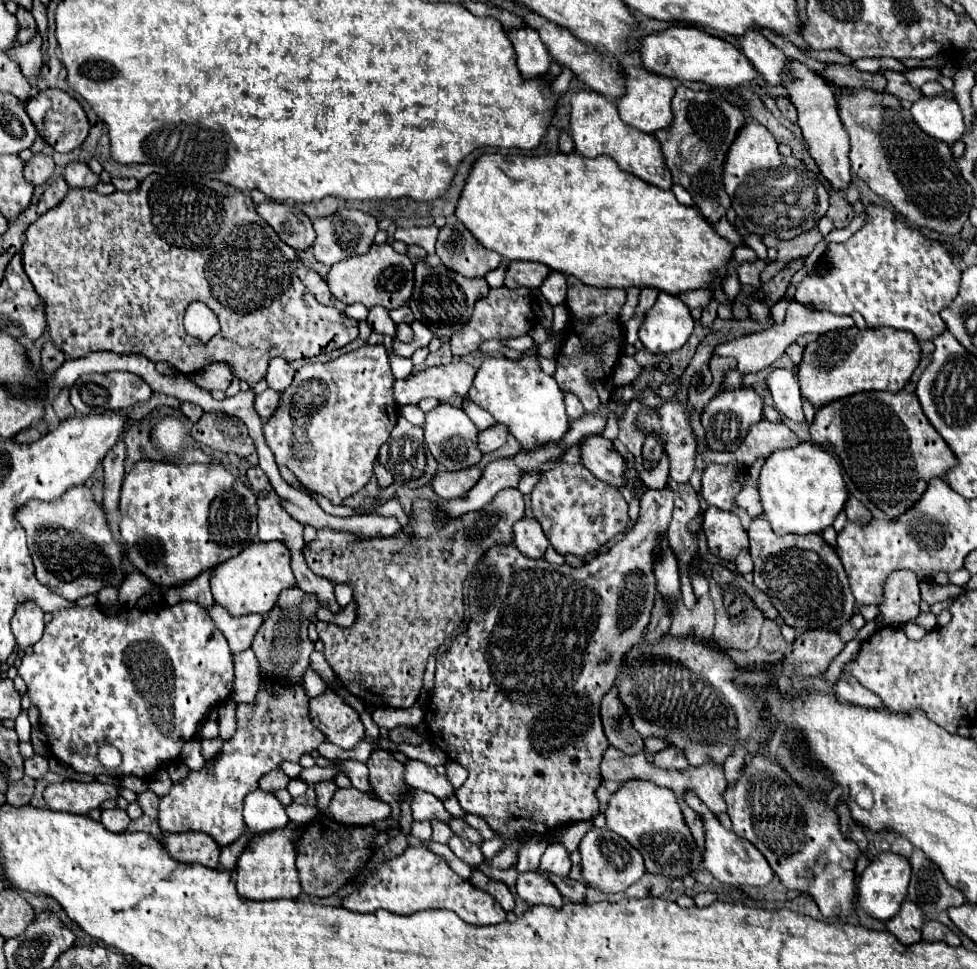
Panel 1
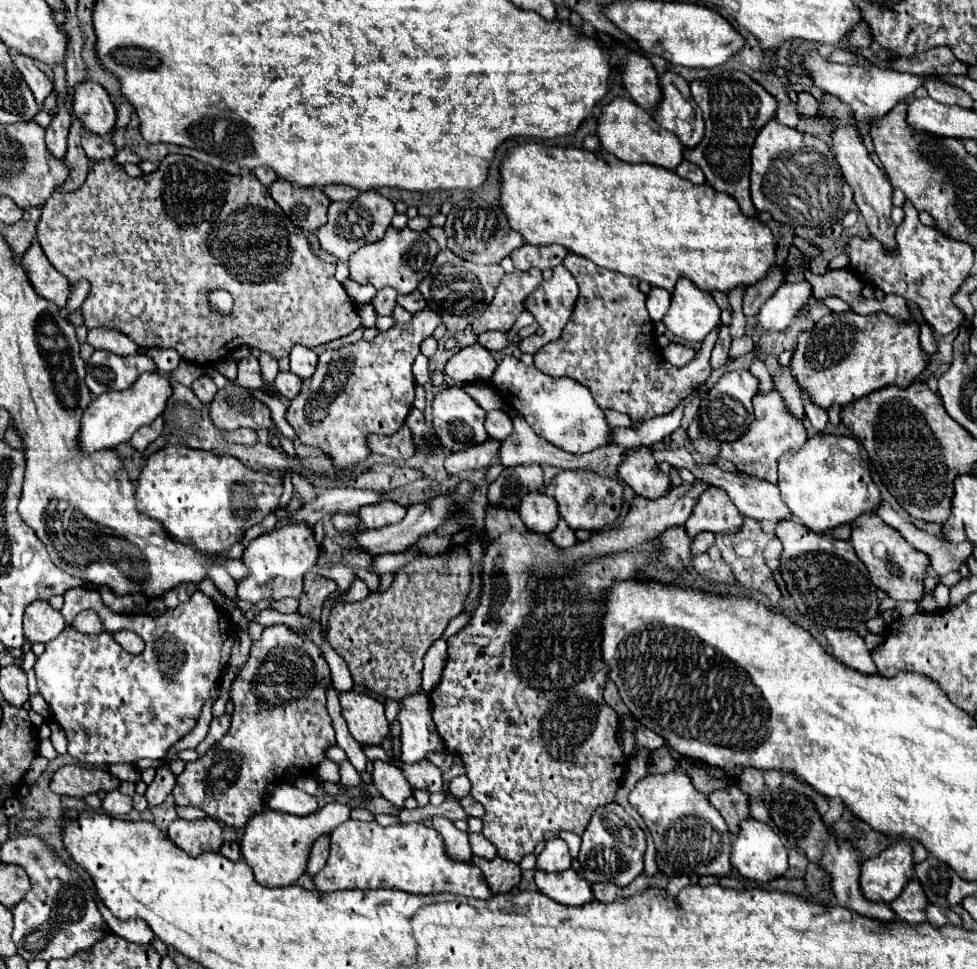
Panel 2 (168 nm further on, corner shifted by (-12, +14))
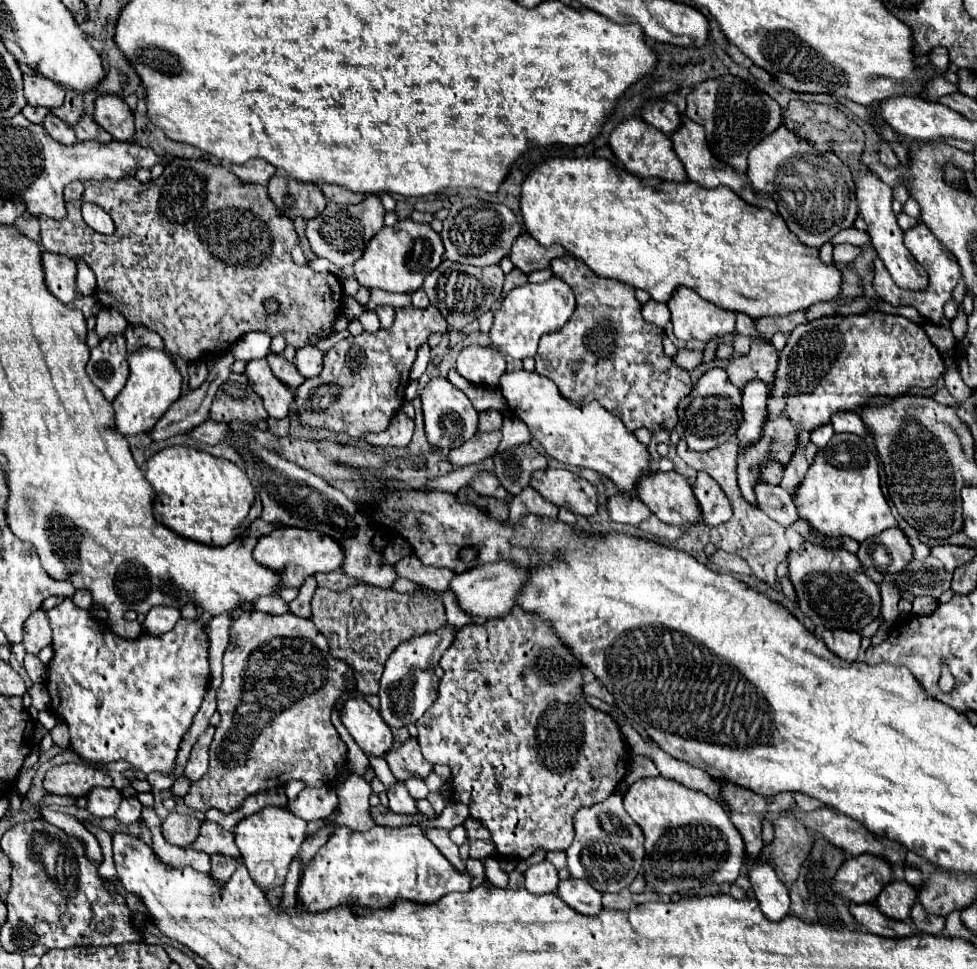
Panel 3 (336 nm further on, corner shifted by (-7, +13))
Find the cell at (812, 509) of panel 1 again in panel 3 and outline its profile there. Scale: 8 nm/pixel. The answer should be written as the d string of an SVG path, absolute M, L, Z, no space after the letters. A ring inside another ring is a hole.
M835 434L831 442L817 452L803 484L797 488L795 506L799 516L823 536L847 536L857 542L897 526L881 492L879 464L879 454L869 438L865 440L857 434Z

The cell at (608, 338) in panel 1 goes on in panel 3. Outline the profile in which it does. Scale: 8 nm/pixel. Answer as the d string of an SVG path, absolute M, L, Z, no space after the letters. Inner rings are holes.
M571 254L551 260L549 268L553 276L571 286L577 308L563 330L539 340L535 372L553 380L563 398L575 404L597 400L607 412L617 416L629 432L637 428L651 432L673 430L679 422L677 404L693 388L691 376L665 356L665 330L641 318L641 304L635 298L635 290L623 282L595 276L583 260Z

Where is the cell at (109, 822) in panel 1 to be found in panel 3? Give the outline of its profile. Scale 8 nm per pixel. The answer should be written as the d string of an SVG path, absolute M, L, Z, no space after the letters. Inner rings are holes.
M95 788L87 794L87 810L97 818L109 818L121 804L117 788Z

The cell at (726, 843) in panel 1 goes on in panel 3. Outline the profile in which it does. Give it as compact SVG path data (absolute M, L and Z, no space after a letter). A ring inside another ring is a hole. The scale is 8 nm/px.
M753 866L749 870L749 882L755 890L761 912L769 920L779 922L789 914L789 890L771 866Z

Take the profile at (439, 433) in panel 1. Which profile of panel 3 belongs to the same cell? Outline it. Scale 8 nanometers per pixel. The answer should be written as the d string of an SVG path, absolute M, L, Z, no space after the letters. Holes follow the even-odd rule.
M431 378L429 384L421 390L423 416L425 416L425 434L431 446L441 450L451 450L467 442L477 432L477 410L471 400L455 388L447 378Z

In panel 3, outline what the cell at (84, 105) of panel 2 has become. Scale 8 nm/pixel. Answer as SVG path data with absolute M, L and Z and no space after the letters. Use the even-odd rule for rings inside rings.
M99 96L95 102L95 122L115 140L131 142L135 136L135 120L131 108L119 96Z

